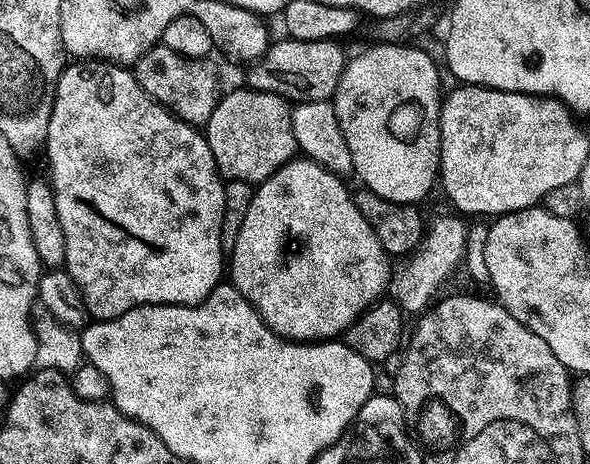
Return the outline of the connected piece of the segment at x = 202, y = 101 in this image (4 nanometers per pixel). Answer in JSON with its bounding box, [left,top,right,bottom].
[133,46,221,126]

